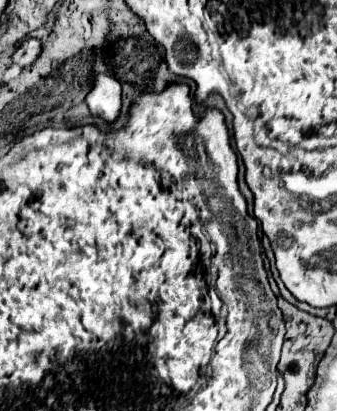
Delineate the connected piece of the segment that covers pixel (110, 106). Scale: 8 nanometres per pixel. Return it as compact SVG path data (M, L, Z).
M105 73L93 75L93 89L85 97L93 117L113 123L121 111L121 85L115 77Z

